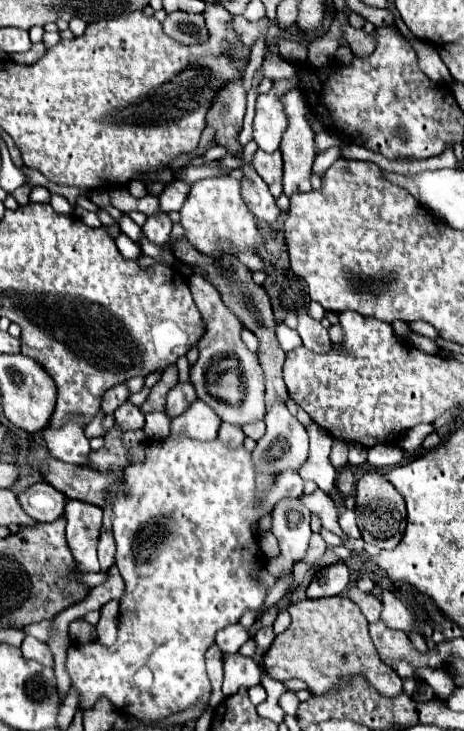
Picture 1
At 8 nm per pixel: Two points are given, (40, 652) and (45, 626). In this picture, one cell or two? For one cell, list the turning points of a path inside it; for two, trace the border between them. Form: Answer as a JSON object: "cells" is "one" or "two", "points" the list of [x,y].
{"cells":"two","points":[[26,635],[33,636],[35,637],[35,639],[38,639],[42,642],[48,642]]}

